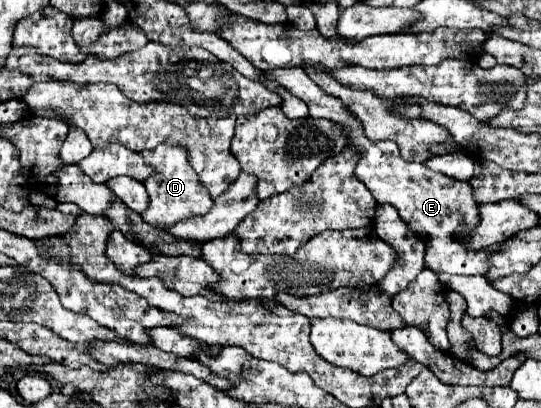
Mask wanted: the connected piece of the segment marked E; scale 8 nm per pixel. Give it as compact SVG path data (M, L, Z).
M272 69L268 71L268 77L278 81L282 87L286 87L290 93L300 97L312 117L330 119L338 125L342 125L348 145L356 149L358 163L356 163L356 177L368 187L368 191L376 197L376 201L388 203L398 209L400 217L408 223L408 227L420 235L426 237L426 267L432 271L444 271L450 275L482 275L488 271L488 255L492 253L494 245L482 251L466 251L462 243L454 241L454 233L462 223L468 227L474 227L478 221L478 203L472 197L472 187L464 181L450 179L442 173L436 173L426 167L426 163L414 163L404 161L400 157L400 149L394 141L372 141L366 137L362 123L346 109L346 105L328 93L320 89L304 69Z

